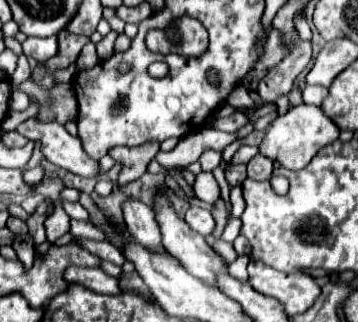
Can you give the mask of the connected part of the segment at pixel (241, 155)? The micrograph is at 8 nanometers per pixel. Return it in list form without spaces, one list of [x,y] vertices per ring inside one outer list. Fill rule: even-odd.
[[[242,144],[242,146],[236,150],[236,154],[234,154],[234,158],[232,158],[232,164],[246,164],[252,156],[256,156],[256,152],[258,152],[256,146]]]

